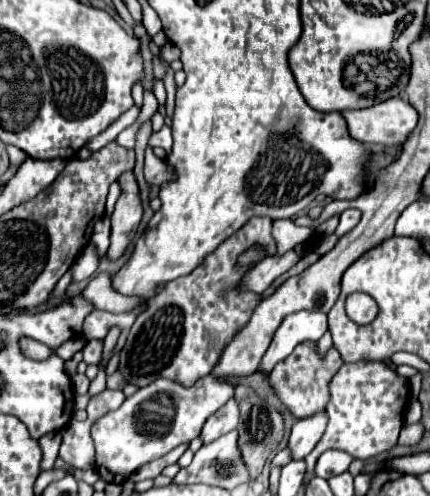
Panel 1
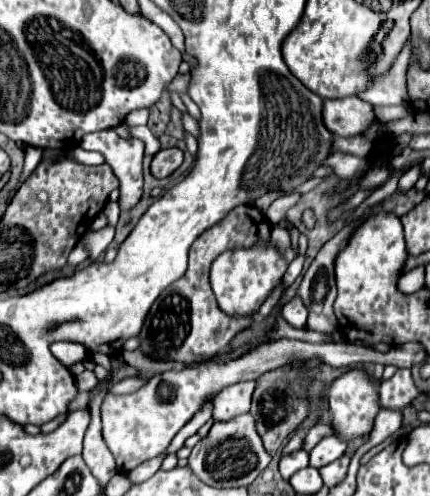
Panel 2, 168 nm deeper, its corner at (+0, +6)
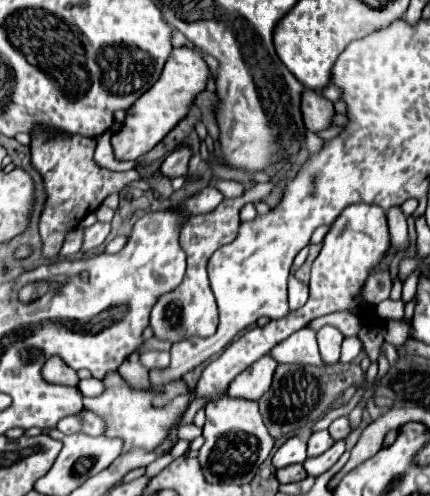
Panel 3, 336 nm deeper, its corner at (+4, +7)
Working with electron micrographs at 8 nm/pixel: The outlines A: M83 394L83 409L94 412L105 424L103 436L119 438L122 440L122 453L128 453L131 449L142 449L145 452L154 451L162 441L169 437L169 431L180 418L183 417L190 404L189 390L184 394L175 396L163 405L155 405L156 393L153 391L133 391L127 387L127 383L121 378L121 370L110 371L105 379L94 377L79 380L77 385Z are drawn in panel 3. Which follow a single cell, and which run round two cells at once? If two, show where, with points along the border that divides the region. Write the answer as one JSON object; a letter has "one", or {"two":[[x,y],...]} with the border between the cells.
{"A":{"two":[[101,379],[103,389],[100,393],[84,397]]}}

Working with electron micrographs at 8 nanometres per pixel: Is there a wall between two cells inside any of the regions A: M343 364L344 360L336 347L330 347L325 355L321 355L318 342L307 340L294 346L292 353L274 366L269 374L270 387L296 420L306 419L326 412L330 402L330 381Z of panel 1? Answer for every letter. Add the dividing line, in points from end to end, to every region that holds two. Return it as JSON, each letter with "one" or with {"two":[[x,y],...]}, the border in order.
{"A":"one"}

